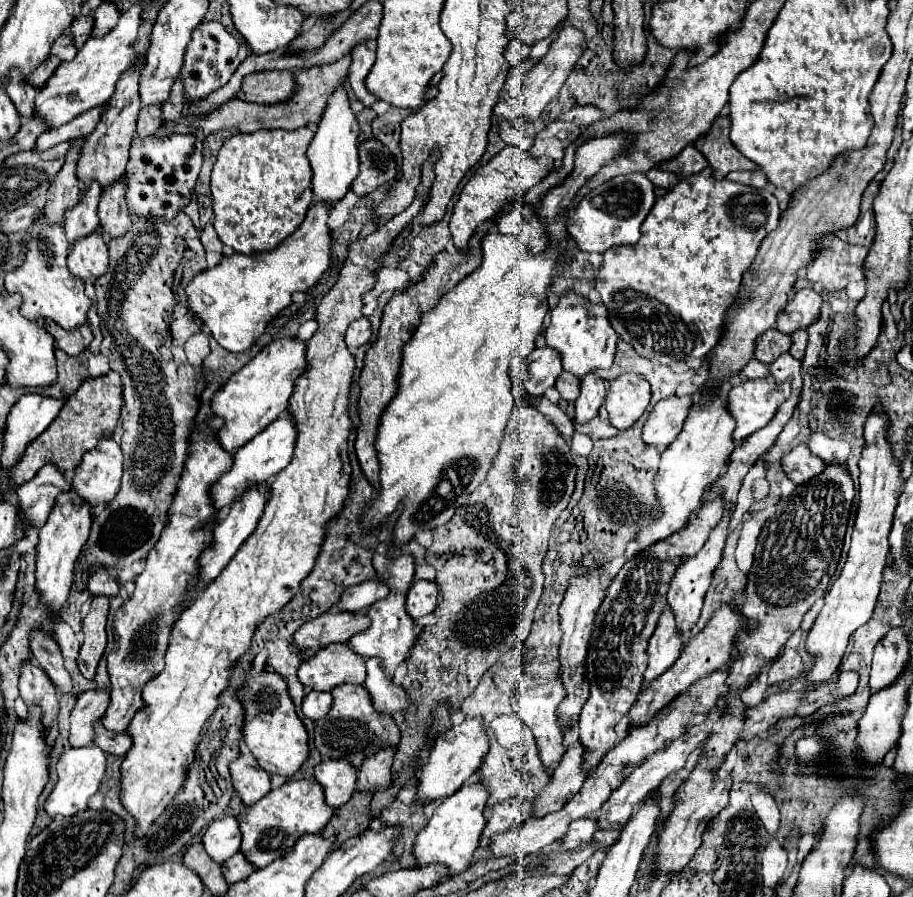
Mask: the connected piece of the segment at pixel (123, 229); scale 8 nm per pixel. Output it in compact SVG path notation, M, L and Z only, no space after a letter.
M127 173L121 175L115 183L101 191L99 201L99 219L101 225L109 231L109 235L125 235L131 229L131 213L125 201L127 193Z

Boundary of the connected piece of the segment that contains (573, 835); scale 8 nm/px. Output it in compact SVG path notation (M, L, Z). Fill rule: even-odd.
M577 819L575 823L571 823L571 827L567 829L567 835L563 837L563 851L589 843L595 831L597 831L595 819Z

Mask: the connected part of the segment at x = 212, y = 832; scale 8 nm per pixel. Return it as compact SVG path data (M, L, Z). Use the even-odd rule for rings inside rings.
M225 815L217 821L213 821L207 829L207 833L201 839L207 855L215 863L225 863L229 857L233 857L239 851L241 845L241 831L237 817Z

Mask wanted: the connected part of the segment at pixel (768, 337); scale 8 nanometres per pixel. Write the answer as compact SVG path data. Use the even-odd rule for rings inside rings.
M769 329L765 331L755 345L755 359L759 359L761 363L769 365L773 363L781 353L787 353L791 347L791 337L785 333L779 333L777 329Z

